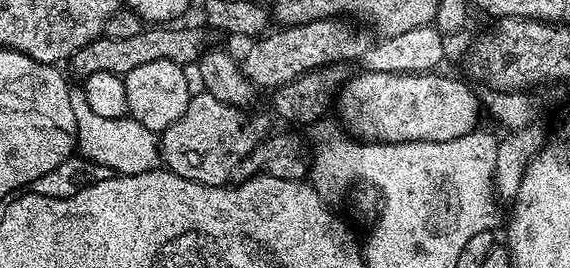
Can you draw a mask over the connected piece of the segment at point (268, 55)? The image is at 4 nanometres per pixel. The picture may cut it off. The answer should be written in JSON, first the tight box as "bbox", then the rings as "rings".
{"bbox":[240,17,371,89],"rings":[[[345,17],[320,19],[276,30],[270,30],[256,41],[250,42],[245,60],[243,58],[240,60],[241,72],[254,88],[276,89],[287,85],[287,81],[295,81],[303,73],[313,71],[317,67],[328,67],[331,63],[348,64],[349,59],[358,61],[371,44],[370,32],[364,26]]]}

